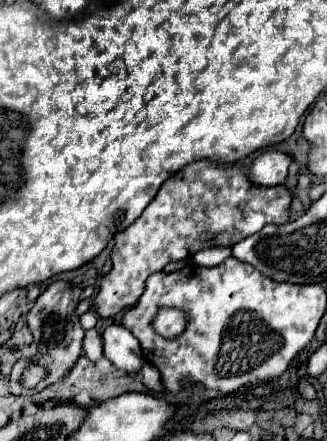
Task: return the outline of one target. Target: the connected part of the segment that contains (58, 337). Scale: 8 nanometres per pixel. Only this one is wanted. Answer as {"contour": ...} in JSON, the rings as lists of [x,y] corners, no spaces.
{"contour":[[[53,281],[45,293],[35,301],[33,309],[27,315],[27,323],[29,329],[35,337],[35,345],[37,345],[37,357],[41,357],[43,365],[49,367],[49,379],[43,381],[43,389],[59,383],[67,377],[67,373],[75,367],[81,351],[83,351],[83,327],[79,325],[79,317],[75,315],[75,307],[79,303],[79,295],[81,295],[81,287],[65,283],[65,281]]]}

